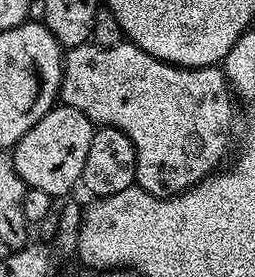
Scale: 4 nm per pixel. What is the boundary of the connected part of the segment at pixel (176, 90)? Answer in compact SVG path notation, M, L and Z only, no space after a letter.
M130 41L112 47L99 47L89 42L66 48L59 99L62 106L85 113L92 124L121 129L135 146L136 184L145 189L145 193L153 193L162 199L188 191L220 170L219 162L226 157L227 146L231 143L231 126L235 123L237 104L233 88L218 66L178 67L145 53L145 49Z

